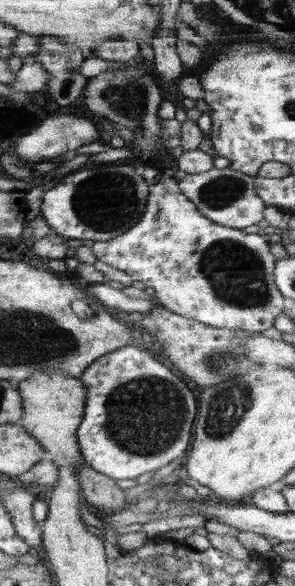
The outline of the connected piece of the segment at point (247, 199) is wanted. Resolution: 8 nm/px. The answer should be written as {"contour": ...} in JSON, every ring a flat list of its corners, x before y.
{"contour":[[228,166,224,169,213,167,202,173,186,173,179,184,182,191,198,205,199,212,228,228,243,229,259,224,266,215,268,204,259,196,256,181,253,175]]}

